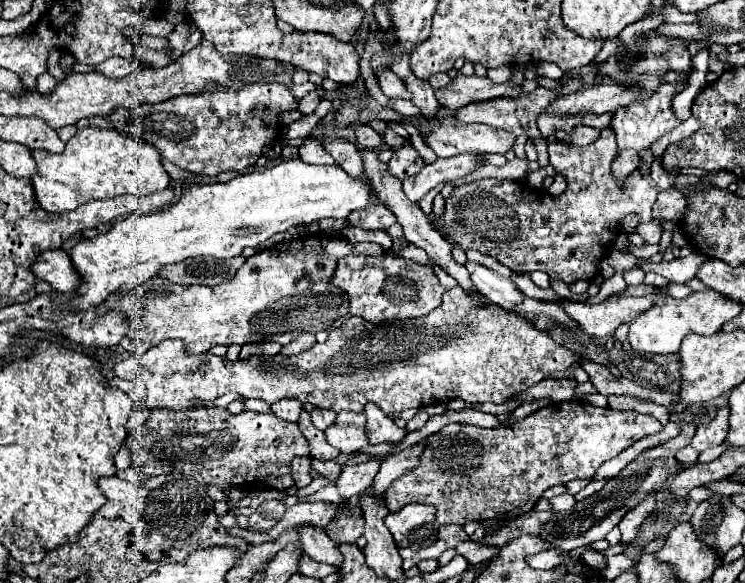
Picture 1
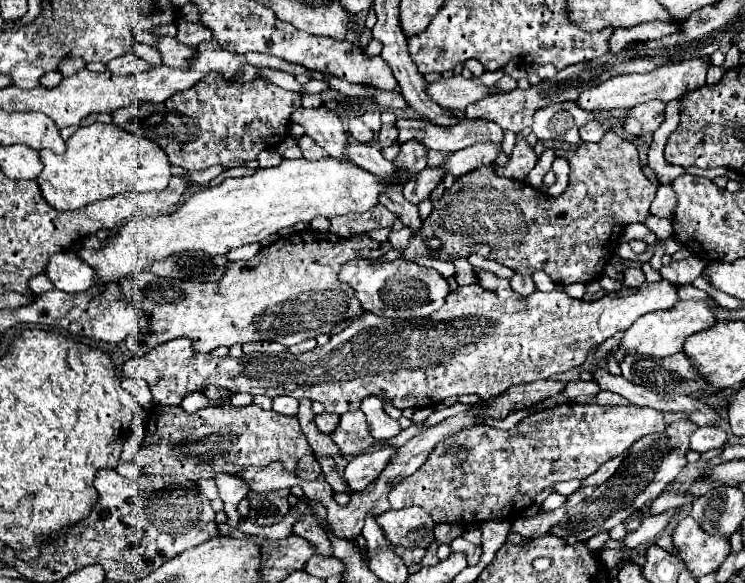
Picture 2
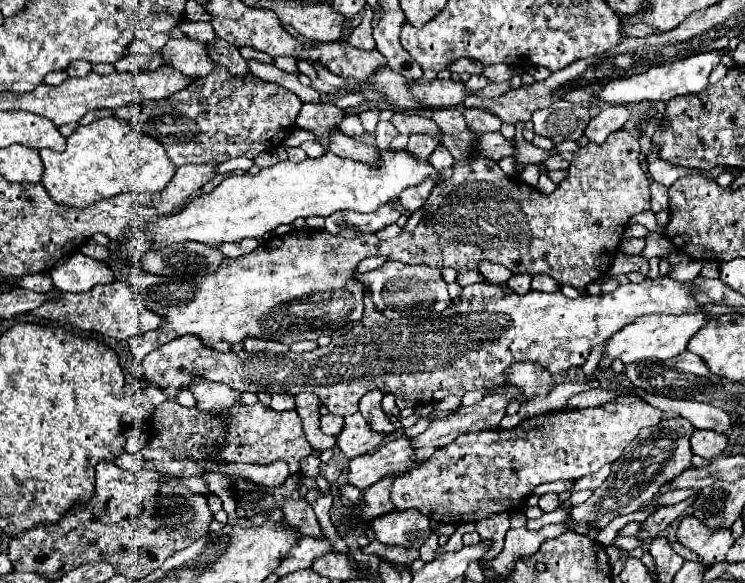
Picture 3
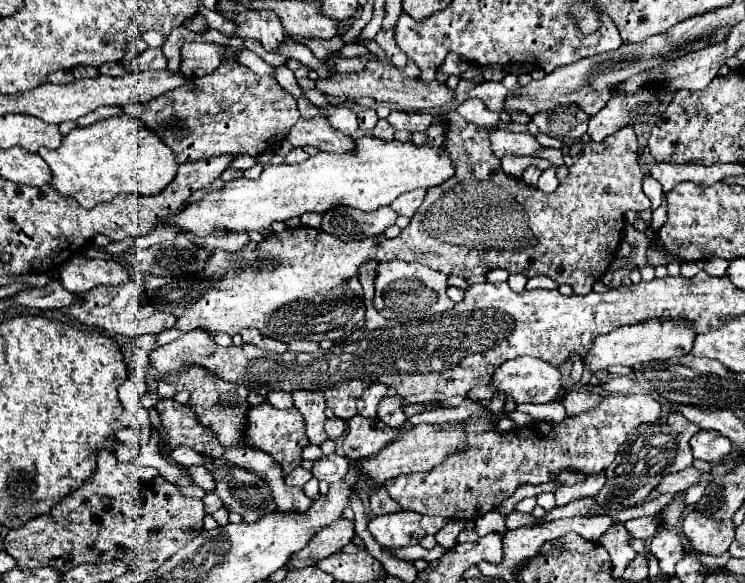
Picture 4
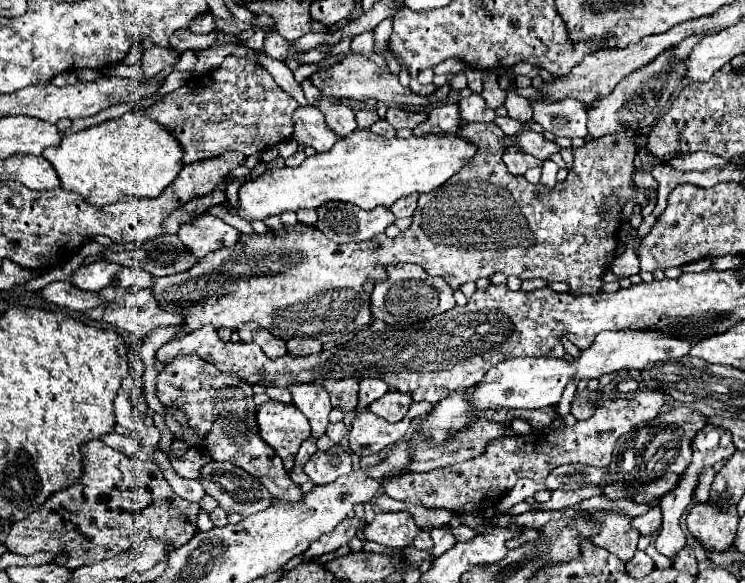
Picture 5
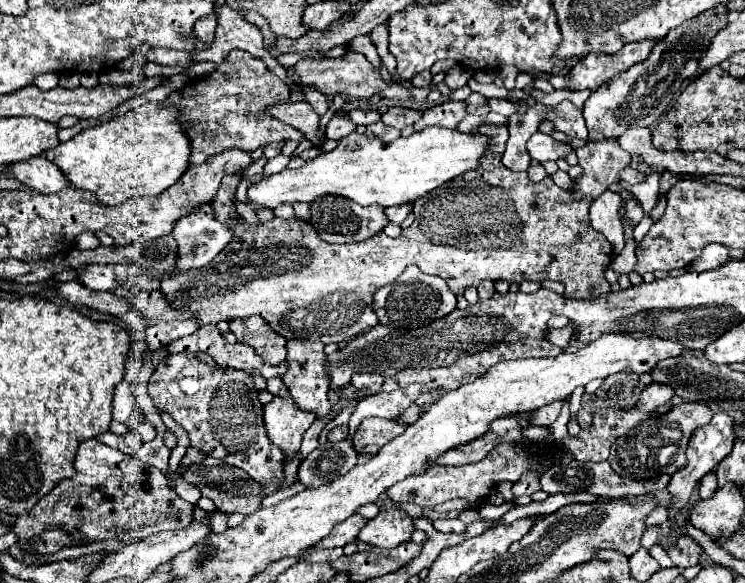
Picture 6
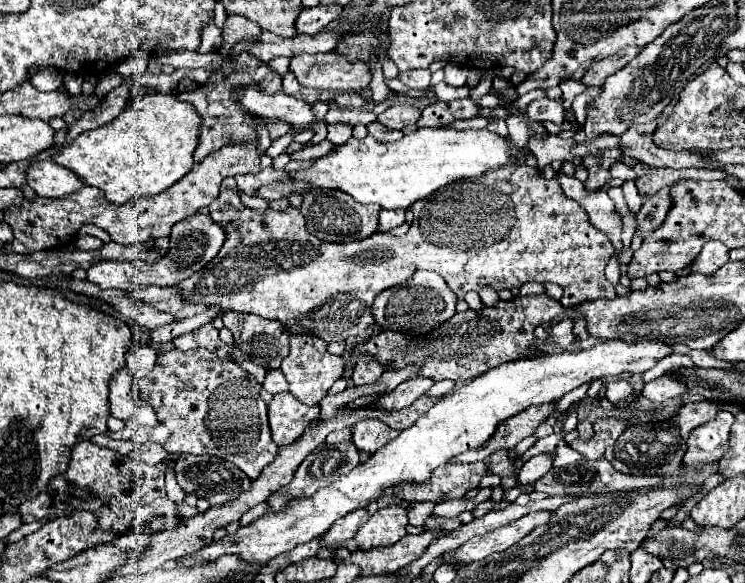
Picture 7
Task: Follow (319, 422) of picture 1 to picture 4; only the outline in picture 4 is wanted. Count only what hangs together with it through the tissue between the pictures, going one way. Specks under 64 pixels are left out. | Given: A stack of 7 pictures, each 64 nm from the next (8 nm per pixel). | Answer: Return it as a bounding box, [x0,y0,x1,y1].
[324,418,346,440]

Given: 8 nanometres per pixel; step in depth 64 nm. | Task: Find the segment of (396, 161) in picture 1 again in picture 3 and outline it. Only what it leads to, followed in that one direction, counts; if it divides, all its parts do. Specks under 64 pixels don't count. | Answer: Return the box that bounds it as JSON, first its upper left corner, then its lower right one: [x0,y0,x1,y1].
[405,134,436,160]

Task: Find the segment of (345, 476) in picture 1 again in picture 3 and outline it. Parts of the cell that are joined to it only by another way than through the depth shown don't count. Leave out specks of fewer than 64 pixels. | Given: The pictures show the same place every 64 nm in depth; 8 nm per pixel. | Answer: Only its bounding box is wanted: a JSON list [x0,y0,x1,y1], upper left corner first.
[348,438,414,490]

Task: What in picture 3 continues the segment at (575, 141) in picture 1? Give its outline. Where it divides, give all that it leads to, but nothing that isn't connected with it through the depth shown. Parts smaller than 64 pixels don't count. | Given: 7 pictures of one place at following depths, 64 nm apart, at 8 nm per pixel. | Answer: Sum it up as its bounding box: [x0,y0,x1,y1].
[584,106,630,144]

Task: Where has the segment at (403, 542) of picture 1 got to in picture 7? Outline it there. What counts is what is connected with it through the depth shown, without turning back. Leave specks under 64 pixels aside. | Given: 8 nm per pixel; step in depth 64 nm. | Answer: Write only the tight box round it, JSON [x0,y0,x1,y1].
[354,506,408,550]

